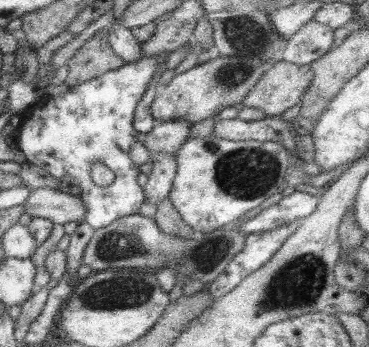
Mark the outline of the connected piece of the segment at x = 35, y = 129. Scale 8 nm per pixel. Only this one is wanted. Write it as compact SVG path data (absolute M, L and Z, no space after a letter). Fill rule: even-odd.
M152 55L151 57L141 57L140 59L137 59L133 62L124 62L119 68L116 68L115 70L108 70L107 72L104 72L103 74L100 74L95 78L90 78L89 80L82 82L77 86L68 88L67 91L62 95L58 95L55 97L51 96L49 100L47 100L45 104L41 104L41 106L34 105L23 114L22 121L20 125L16 128L16 149L18 150L20 160L26 161L28 164L37 166L38 168L45 170L45 172L49 174L49 176L57 179L59 182L63 181L69 185L74 185L77 186L77 188L81 189L81 193L78 196L79 199L81 199L81 203L83 203L83 207L85 207L85 215L83 215L83 221L88 226L91 226L91 228L93 228L94 230L97 230L99 228L105 228L105 226L108 226L109 224L111 224L111 222L117 220L117 218L122 218L124 216L138 213L139 208L141 208L141 205L143 205L143 202L145 200L143 190L141 189L141 186L139 186L139 184L137 184L136 182L137 175L140 174L138 166L131 162L131 159L129 159L131 143L136 138L138 138L138 133L133 130L133 127L131 127L131 120L133 118L133 110L135 108L135 105L141 98L141 96L143 96L143 92L145 92L147 84L149 80L151 80L151 76L155 74L155 70L157 70L157 67L158 58L156 55ZM96 161L103 161L103 165L105 165L111 171L111 173L115 175L115 179L113 180L113 182L111 182L111 185L105 186L103 188L95 186L95 184L93 184L93 182L90 180L90 168L91 166L93 166L93 164L96 163Z

